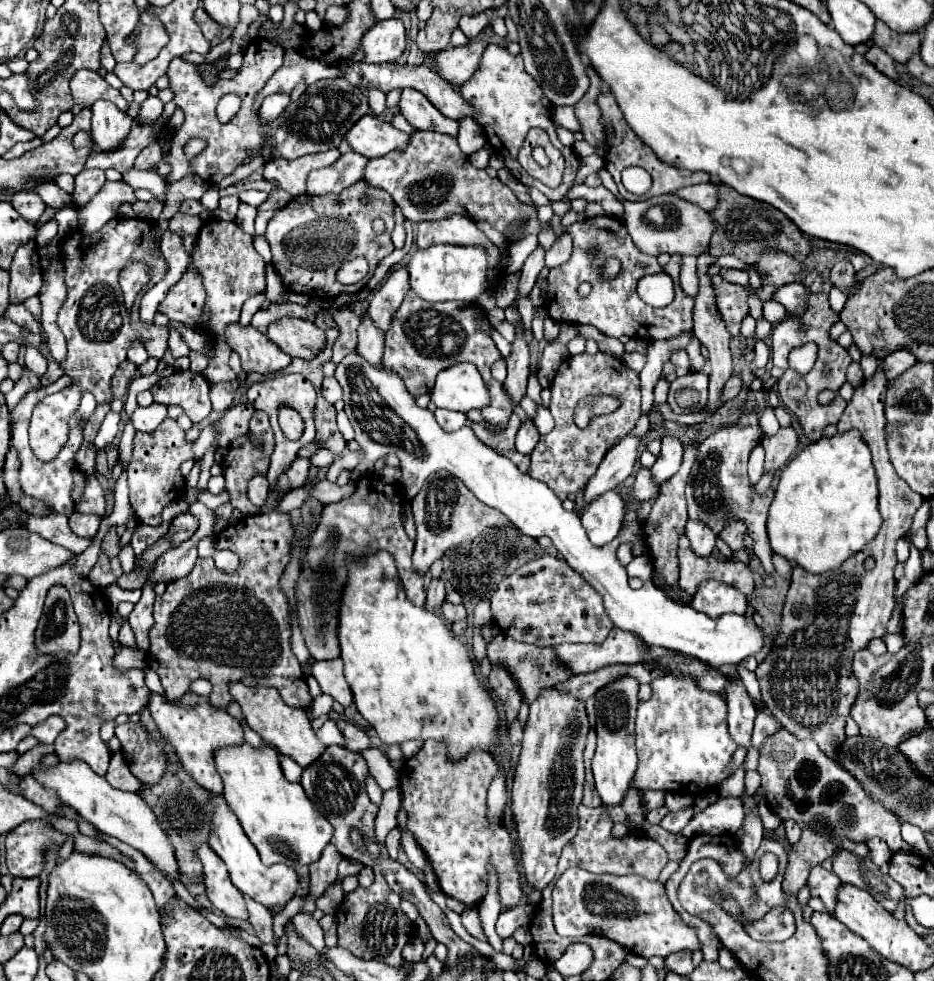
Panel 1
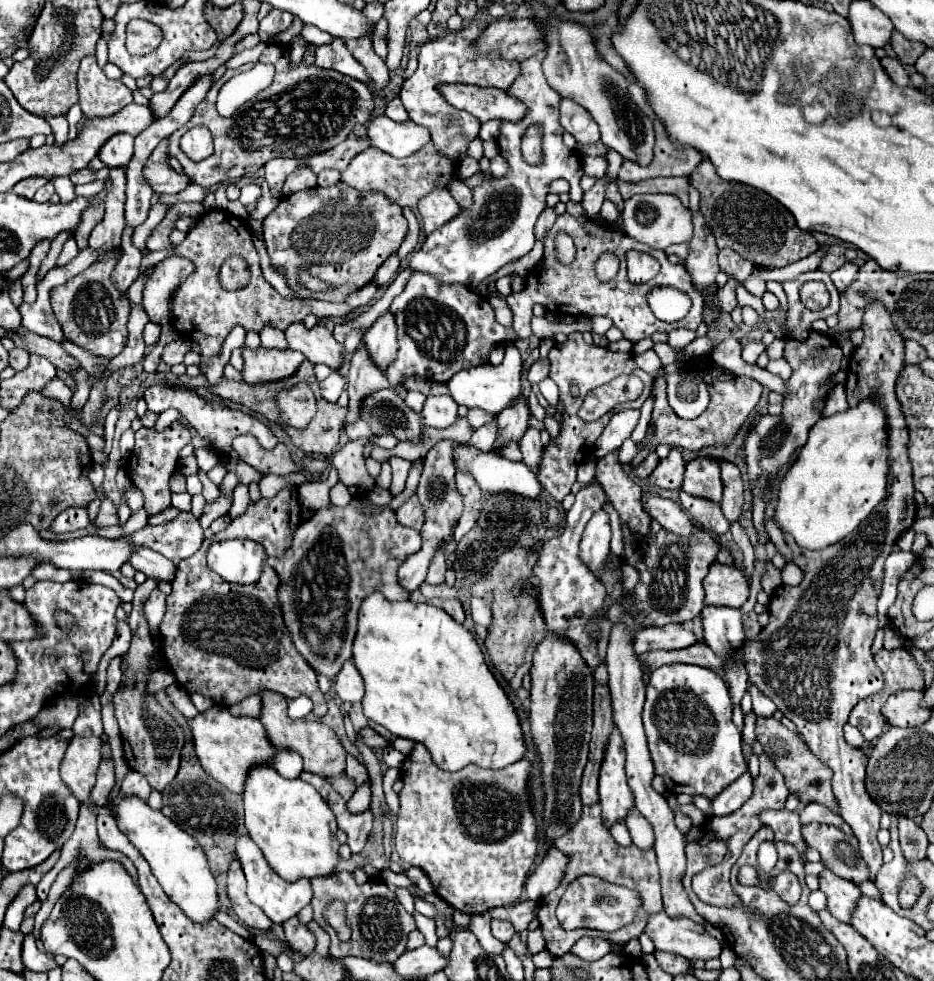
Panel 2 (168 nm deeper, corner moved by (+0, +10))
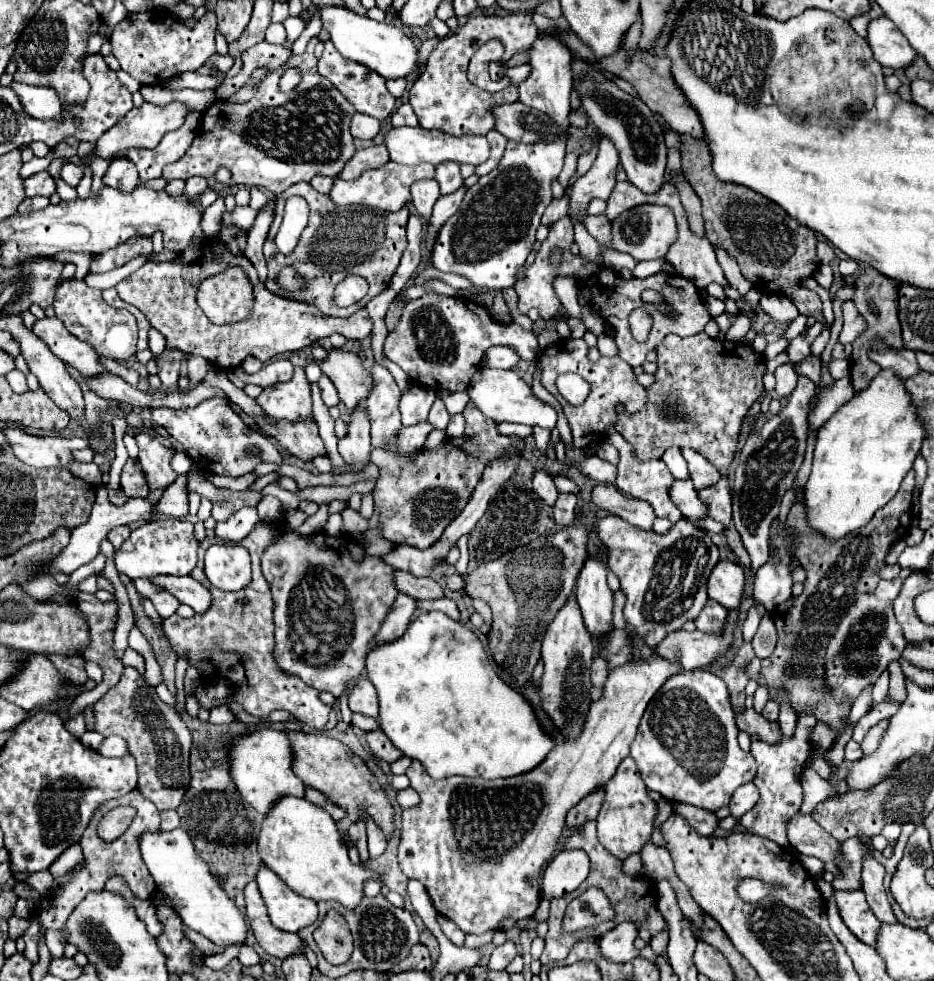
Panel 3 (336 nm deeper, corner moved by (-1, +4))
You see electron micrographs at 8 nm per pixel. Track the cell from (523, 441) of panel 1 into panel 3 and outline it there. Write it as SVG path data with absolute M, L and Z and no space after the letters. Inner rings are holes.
M535 470L535 474L533 474L533 490L535 490L535 492L539 494L539 498L543 498L549 506L553 506L557 488L555 488L555 484L553 484L553 478L551 478L545 470Z

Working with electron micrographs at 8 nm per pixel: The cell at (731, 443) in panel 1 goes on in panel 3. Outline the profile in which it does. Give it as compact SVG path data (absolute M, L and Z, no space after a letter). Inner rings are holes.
M683 448L681 453L689 464L689 476L695 484L695 490L703 490L703 488L709 488L719 482L721 474L705 458L701 458L701 454L691 448Z

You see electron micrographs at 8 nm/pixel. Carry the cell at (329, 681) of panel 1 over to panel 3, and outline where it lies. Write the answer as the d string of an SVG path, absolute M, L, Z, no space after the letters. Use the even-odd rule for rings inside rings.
M361 678L351 690L349 690L349 708L351 712L361 712L365 716L377 718L377 694L375 688L367 678Z

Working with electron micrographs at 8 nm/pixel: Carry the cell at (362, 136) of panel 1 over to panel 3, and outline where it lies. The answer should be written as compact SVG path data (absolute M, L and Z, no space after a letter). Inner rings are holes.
M401 126L401 128L391 128L385 132L383 136L383 144L389 150L389 156L393 162L397 164L407 164L407 166L417 166L423 162L429 162L433 166L437 166L439 162L445 160L455 160L455 162L467 162L473 166L483 164L489 158L491 146L487 142L485 136L463 136L463 138L453 138L441 130L425 130L425 128L409 128L409 126Z

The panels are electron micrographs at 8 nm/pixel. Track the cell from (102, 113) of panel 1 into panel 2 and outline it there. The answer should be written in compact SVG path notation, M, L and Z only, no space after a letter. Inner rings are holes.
M116 134L102 146L98 158L108 168L126 168L134 154L132 144L134 144L134 138L130 134Z

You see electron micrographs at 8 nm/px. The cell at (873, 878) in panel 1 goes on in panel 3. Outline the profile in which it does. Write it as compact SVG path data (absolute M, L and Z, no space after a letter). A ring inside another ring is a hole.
M795 814L787 824L787 836L799 854L815 856L821 862L839 862L841 844L831 838L809 814Z

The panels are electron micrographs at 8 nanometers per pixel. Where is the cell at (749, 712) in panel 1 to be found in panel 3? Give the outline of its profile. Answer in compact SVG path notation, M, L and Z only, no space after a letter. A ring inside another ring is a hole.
M707 600L707 606L701 610L699 618L695 620L695 626L707 634L723 634L727 622L729 622L729 610L719 606L717 602Z

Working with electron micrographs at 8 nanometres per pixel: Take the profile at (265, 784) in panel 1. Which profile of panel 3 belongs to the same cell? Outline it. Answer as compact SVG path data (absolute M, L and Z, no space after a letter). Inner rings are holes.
M297 796L279 798L265 814L257 838L257 852L263 864L293 892L311 900L339 900L347 908L355 908L361 902L363 882L371 876L367 868L351 864L347 846L339 836L331 814Z

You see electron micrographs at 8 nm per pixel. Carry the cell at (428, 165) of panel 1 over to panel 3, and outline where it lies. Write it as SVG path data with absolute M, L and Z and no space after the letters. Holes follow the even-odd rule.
M387 162L381 168L367 168L355 180L341 180L337 178L329 196L335 204L363 204L369 208L379 208L385 212L397 212L411 204L411 184L417 180L433 178L435 166L419 164L419 166L403 166L397 162Z

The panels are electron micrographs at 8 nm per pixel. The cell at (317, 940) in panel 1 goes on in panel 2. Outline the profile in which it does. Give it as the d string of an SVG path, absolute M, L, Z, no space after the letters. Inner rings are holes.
M296 916L284 922L282 928L284 928L286 944L290 946L290 950L298 952L300 956L308 956L314 950L314 934L306 926L302 926Z

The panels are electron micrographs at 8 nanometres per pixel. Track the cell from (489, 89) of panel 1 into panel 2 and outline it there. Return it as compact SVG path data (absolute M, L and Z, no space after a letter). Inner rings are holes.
M544 52L534 54L532 58L522 62L522 72L516 78L510 94L522 100L530 114L528 120L522 122L502 122L502 134L498 138L500 154L508 162L510 170L502 178L490 176L478 188L472 190L472 208L462 208L462 212L446 222L446 226L434 230L434 234L426 236L420 250L416 250L410 258L410 268L418 272L426 272L436 276L442 282L480 282L486 276L500 270L504 264L514 262L528 254L536 242L534 226L544 210L544 200L550 188L550 182L556 178L564 178L570 183L569 196L574 202L582 202L580 178L584 174L581 157L574 150L568 150L562 142L564 128L560 126L560 100L562 96L550 88L546 76L542 72ZM530 124L542 126L542 164L532 166L522 158L520 140L526 134ZM512 180L512 186L510 186Z

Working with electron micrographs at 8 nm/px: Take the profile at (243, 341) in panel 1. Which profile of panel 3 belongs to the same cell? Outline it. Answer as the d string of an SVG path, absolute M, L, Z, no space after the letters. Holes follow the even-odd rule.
M295 366L293 378L263 388L257 404L273 418L279 420L305 420L311 416L311 384L301 366Z

